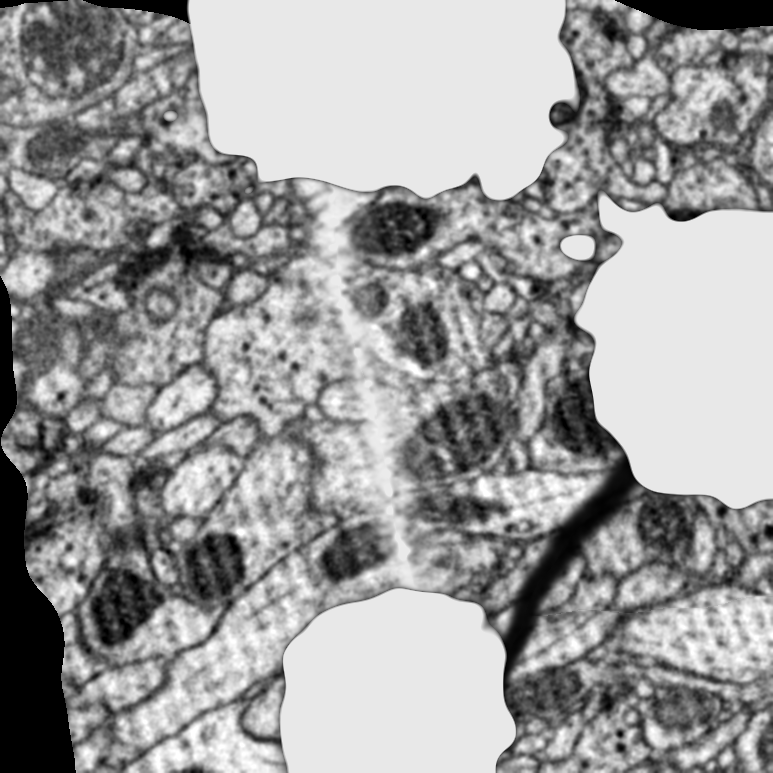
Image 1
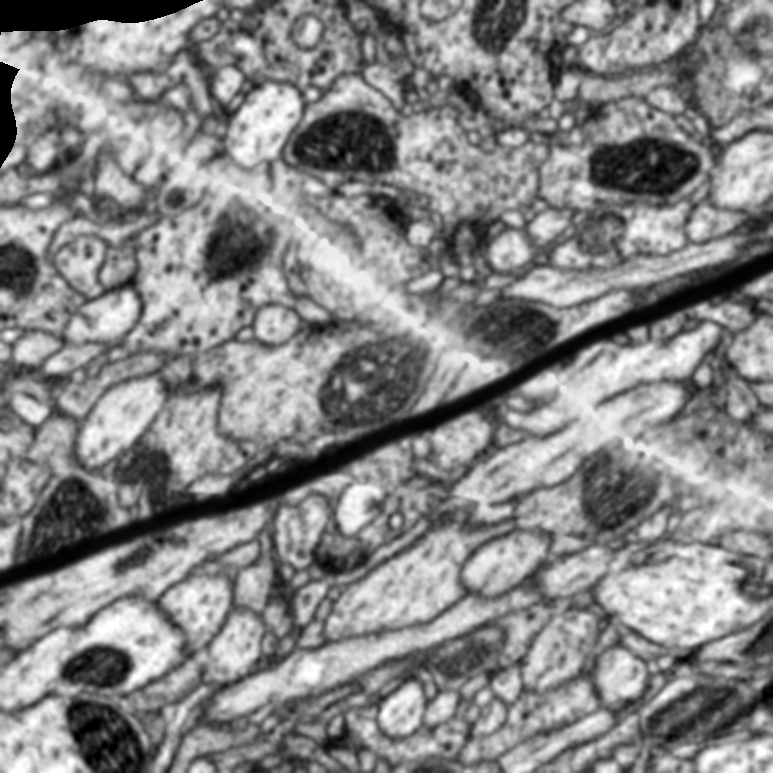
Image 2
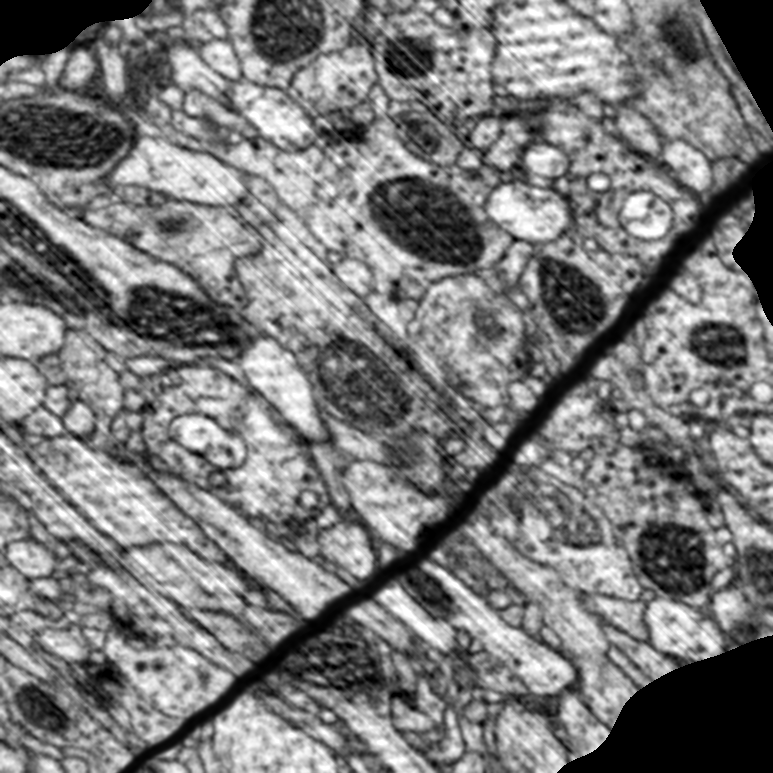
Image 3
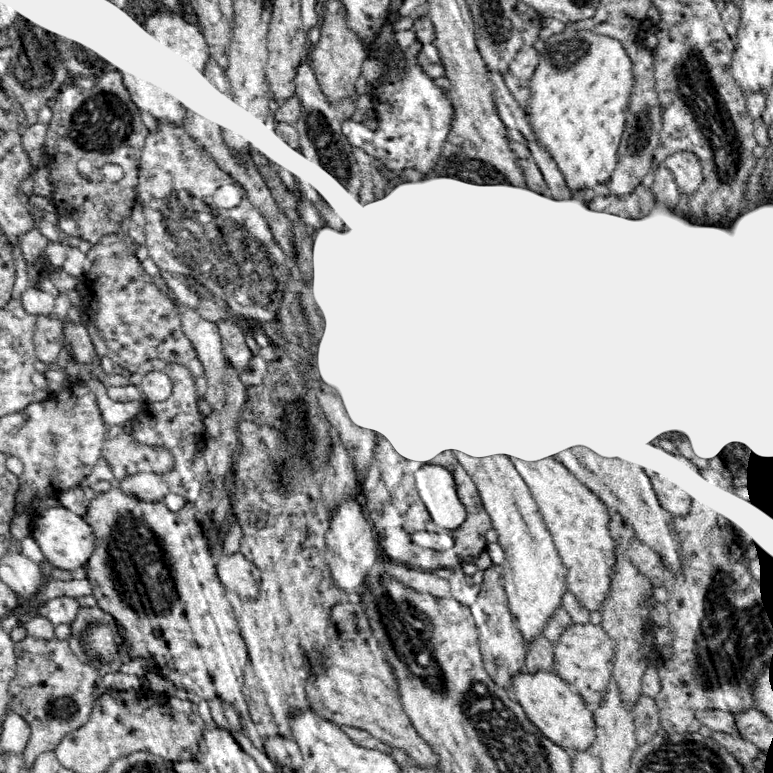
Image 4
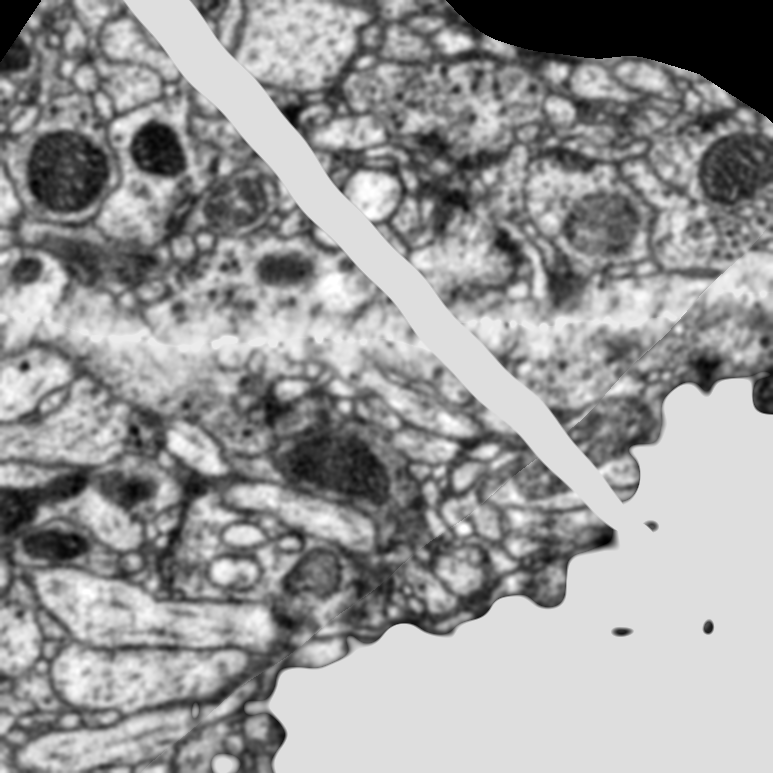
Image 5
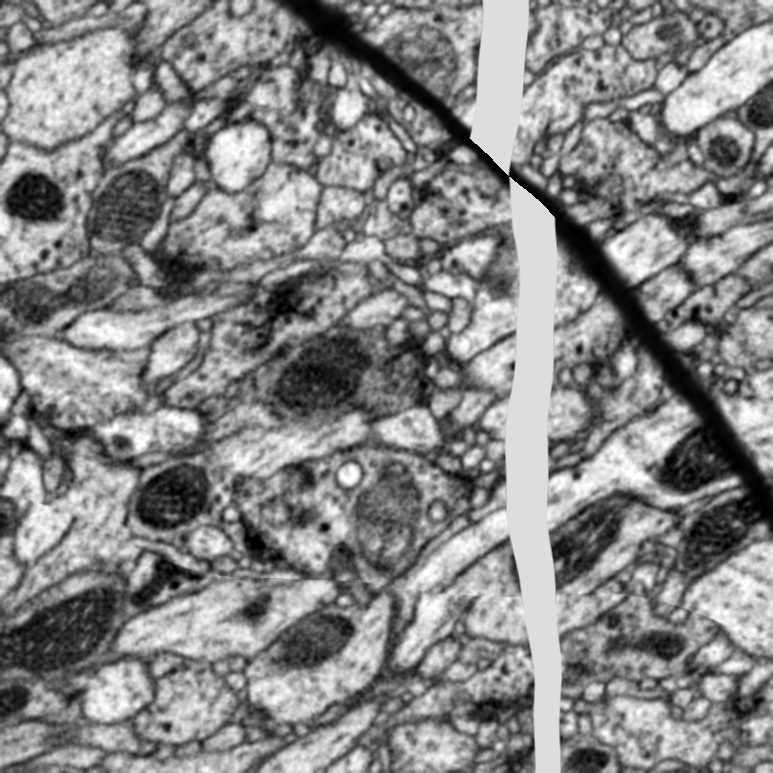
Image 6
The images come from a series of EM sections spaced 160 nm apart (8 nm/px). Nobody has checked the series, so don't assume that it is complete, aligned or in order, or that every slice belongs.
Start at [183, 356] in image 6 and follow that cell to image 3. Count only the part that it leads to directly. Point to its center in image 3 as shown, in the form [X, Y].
[399, 223]

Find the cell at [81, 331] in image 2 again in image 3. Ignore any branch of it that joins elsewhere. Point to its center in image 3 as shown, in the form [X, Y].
[276, 118]

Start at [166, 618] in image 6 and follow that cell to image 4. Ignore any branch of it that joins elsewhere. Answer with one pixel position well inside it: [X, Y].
[534, 576]

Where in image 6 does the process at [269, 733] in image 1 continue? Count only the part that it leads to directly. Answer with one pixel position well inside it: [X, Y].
[119, 692]

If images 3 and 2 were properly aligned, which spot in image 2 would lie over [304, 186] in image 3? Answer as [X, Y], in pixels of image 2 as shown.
[164, 336]

